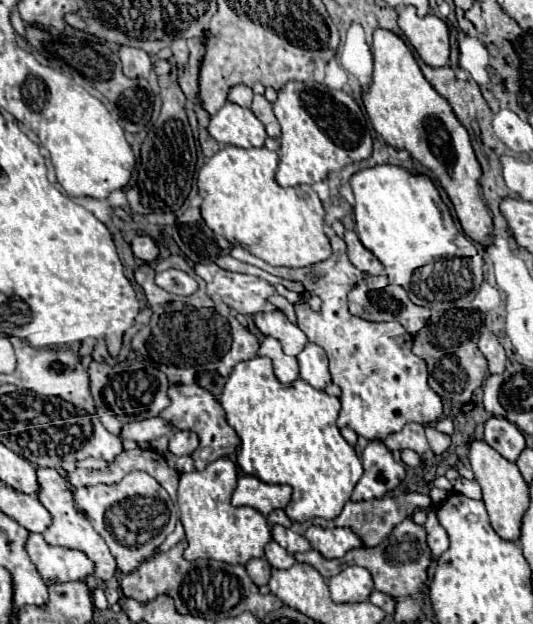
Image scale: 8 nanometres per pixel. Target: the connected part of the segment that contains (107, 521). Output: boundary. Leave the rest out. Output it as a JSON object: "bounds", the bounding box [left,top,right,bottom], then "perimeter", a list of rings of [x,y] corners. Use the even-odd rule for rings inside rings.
{"bounds":[73,471,179,575],"perimeter":[[[143,471],[129,473],[123,481],[115,485],[73,489],[73,497],[75,507],[89,513],[91,525],[105,539],[123,575],[135,571],[143,561],[153,559],[159,545],[167,539],[169,533],[173,533],[179,521],[177,505],[171,501],[167,491],[149,473]]]}

